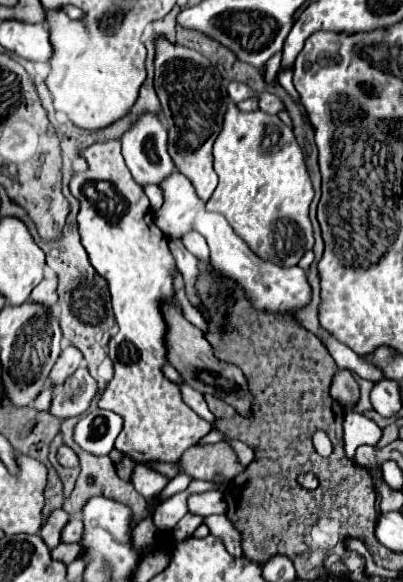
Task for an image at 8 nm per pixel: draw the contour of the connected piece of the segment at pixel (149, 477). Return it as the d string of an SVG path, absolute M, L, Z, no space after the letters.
M137 465L133 471L133 479L131 479L137 487L137 491L145 497L145 499L153 499L153 495L161 493L165 489L165 485L169 483L169 479L159 473L159 471L149 471L145 465Z

